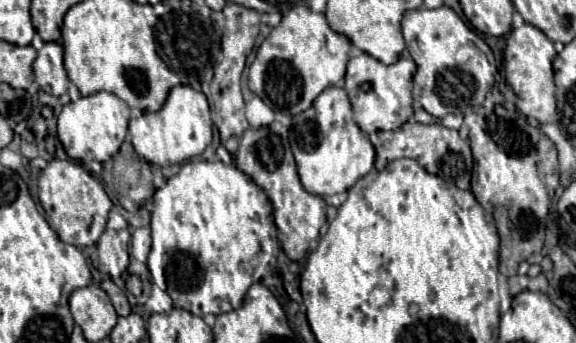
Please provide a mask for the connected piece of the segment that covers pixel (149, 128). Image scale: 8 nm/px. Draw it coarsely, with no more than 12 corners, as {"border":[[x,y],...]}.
{"border":[[176,86],[158,112],[132,118],[136,154],[162,168],[212,142],[210,106]]}

